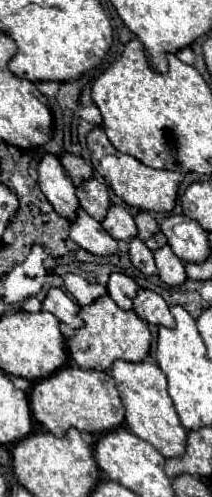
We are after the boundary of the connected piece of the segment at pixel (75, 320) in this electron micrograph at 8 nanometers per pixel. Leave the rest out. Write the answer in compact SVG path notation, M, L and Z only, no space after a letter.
M57 287L49 289L49 293L43 301L43 311L49 311L59 319L59 331L60 323L67 323L73 329L79 329L83 325L83 321L77 315L79 309L81 307L63 289L57 289Z

